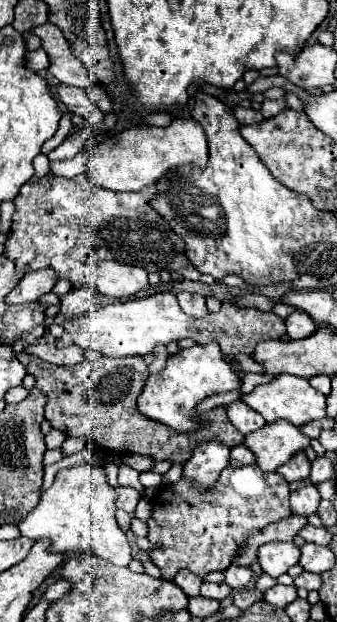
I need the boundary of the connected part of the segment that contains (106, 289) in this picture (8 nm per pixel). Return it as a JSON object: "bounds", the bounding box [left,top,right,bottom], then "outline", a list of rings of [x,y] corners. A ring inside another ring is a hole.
{"bounds":[96,261,148,299],"outline":[[[100,261],[96,269],[96,289],[102,295],[122,299],[134,297],[148,287],[148,273],[142,267],[118,261]]]}

